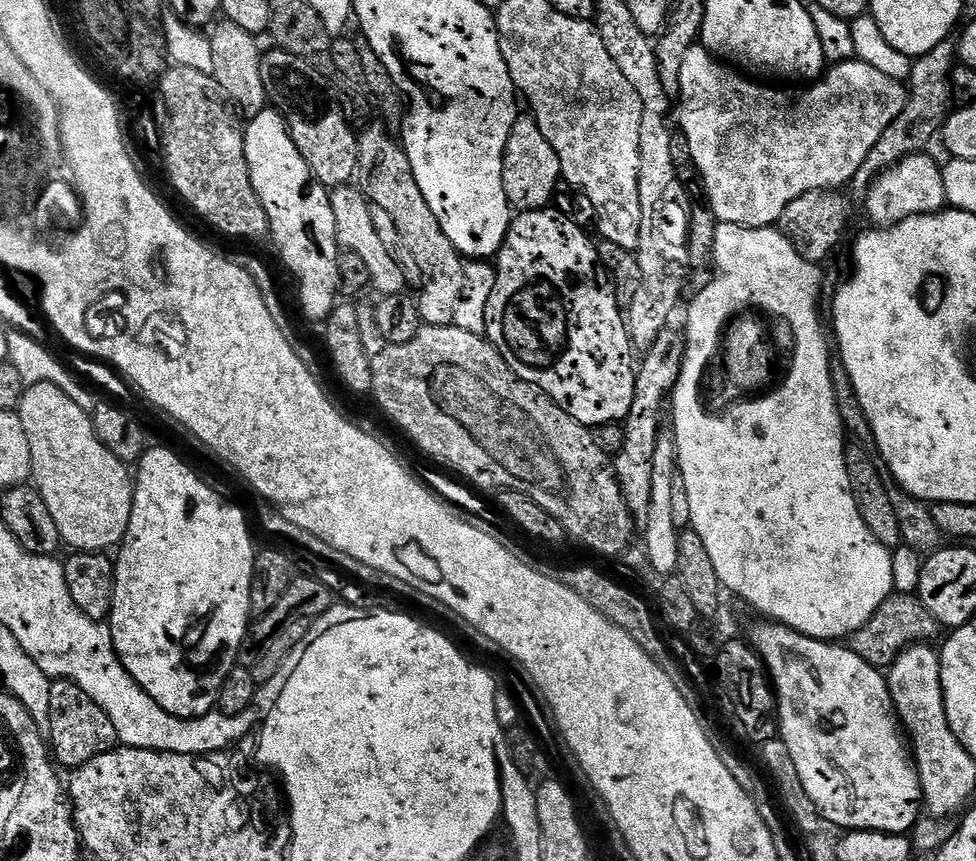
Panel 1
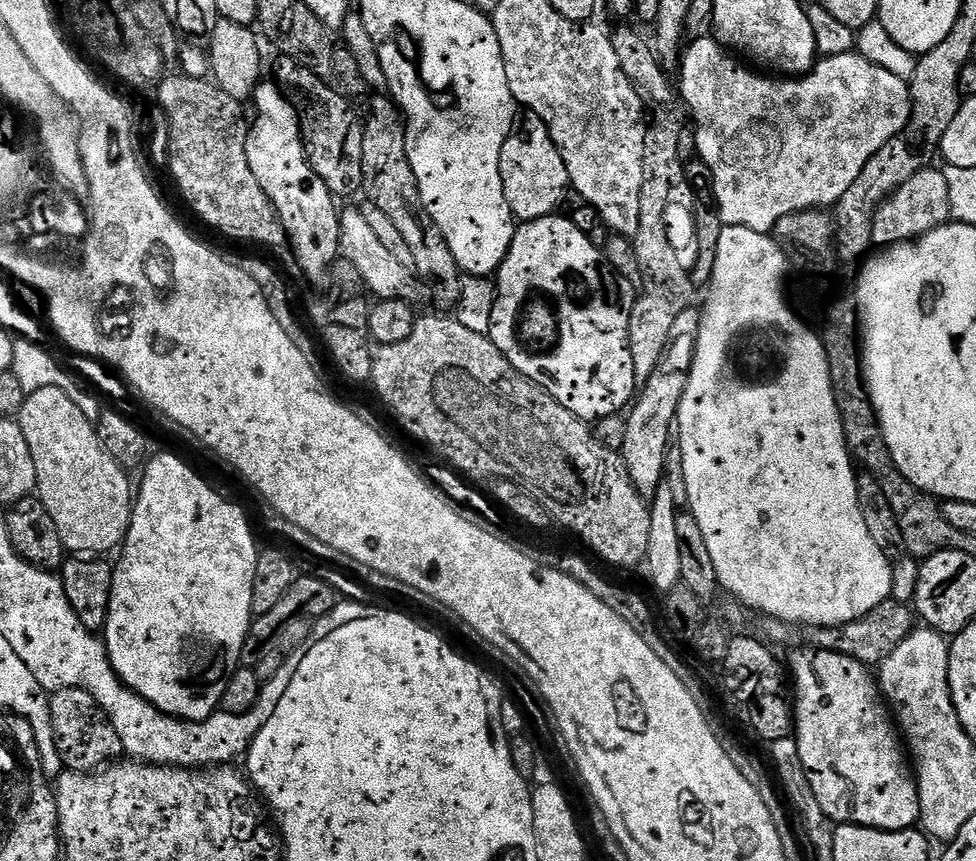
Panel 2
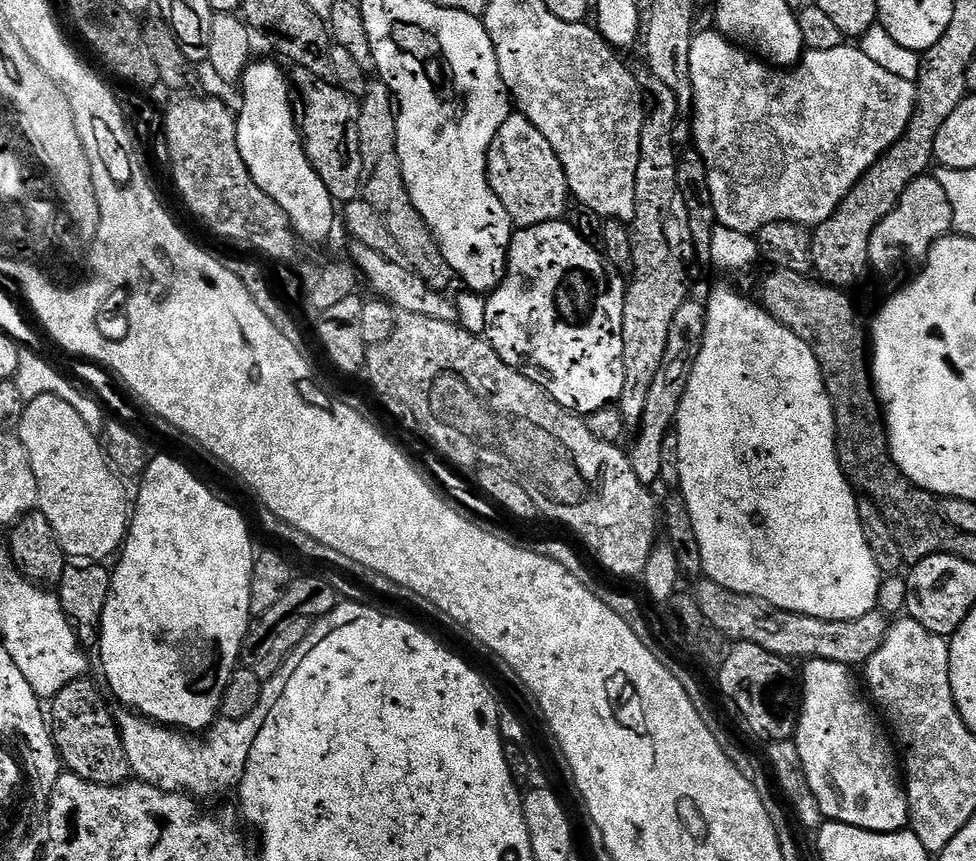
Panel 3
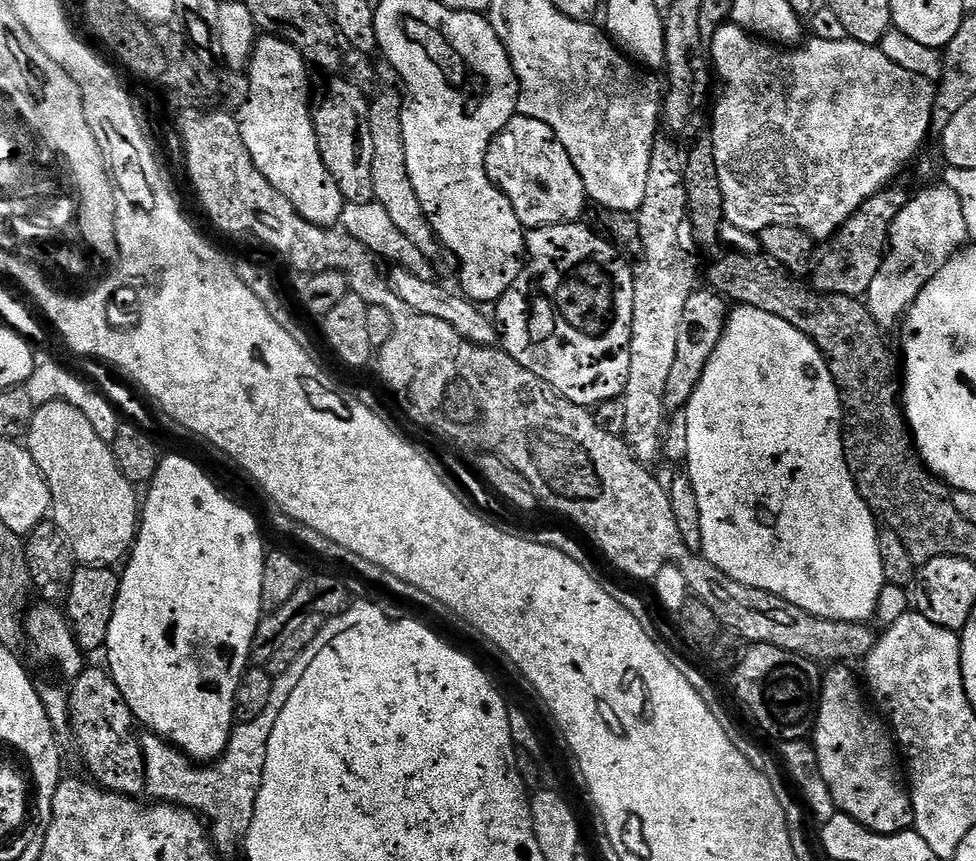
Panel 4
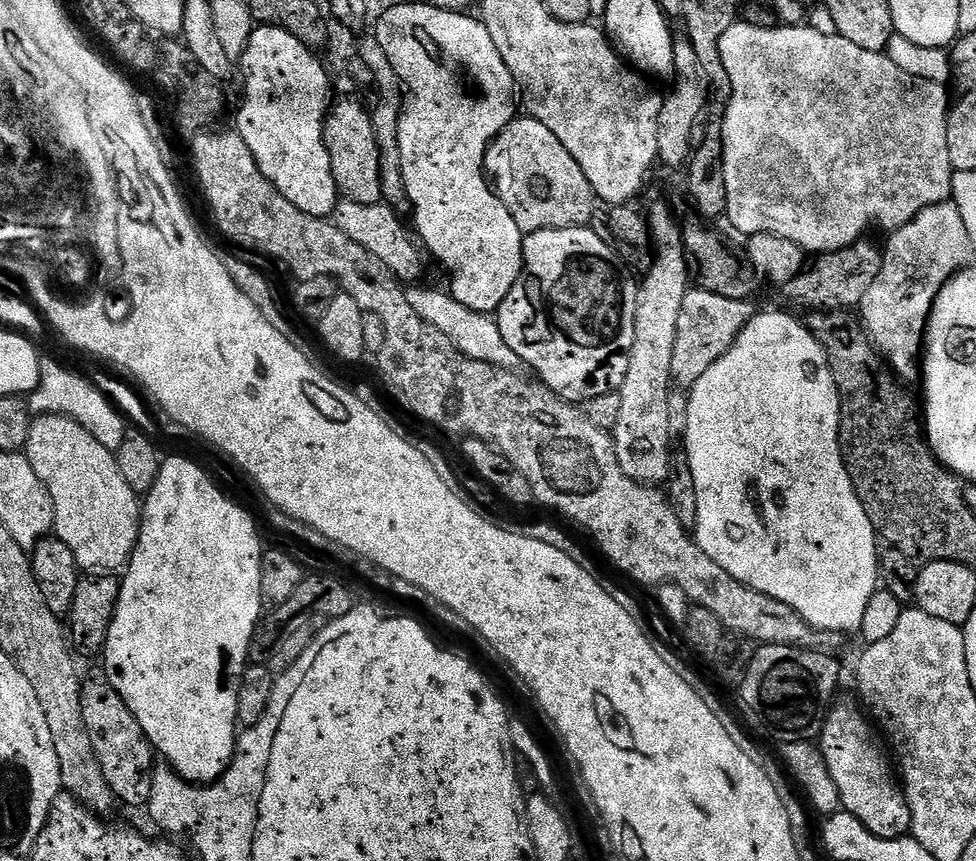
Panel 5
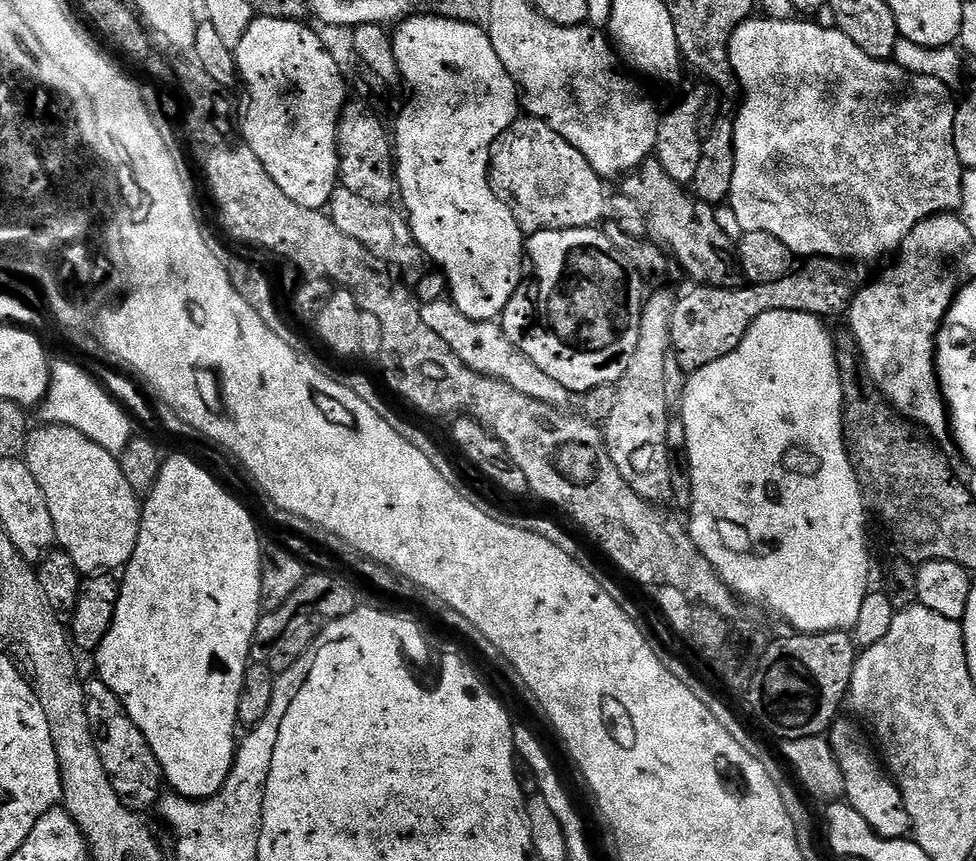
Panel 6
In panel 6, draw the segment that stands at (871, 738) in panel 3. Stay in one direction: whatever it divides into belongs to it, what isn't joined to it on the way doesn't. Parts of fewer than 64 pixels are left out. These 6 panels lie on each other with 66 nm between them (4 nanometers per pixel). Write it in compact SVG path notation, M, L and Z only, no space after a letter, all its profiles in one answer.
M845 718L837 719L830 729L830 743L838 758L838 766L842 766L844 779L844 795L846 802L870 822L870 826L882 838L887 840L902 840L911 833L910 814L906 814L906 806L902 802L902 794L896 781L890 778L890 773L882 763L873 741L866 735L865 729L859 723L851 724Z

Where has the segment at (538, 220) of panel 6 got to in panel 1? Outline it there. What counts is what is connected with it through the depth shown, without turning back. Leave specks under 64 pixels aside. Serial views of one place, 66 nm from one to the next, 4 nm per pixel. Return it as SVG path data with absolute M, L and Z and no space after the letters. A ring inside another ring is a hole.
M531 114L517 115L508 142L511 147L505 152L502 162L502 186L506 190L508 203L517 213L547 209L551 205L548 203L551 202L556 187L562 184L560 163L558 154L554 154L554 146L546 144L546 134L542 134L538 122ZM540 155L544 157L541 158L540 164L536 164Z

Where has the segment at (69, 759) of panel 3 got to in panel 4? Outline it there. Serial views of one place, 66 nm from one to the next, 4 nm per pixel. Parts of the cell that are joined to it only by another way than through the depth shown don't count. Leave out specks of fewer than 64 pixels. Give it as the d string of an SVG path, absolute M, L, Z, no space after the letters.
M85 667L79 676L71 681L68 701L72 711L74 736L80 739L80 748L84 751L84 760L92 771L92 776L99 787L117 792L120 796L140 798L145 795L146 766L140 745L138 721L133 716L122 690L108 673L107 667Z

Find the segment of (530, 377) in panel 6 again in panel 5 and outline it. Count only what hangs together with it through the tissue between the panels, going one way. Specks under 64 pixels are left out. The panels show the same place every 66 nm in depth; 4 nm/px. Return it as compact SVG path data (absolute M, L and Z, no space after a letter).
M412 286L407 289L410 306L414 306L414 311L418 313L418 318L422 318L422 322L430 322L434 330L442 330L442 334L450 338L450 342L459 352L478 362L496 364L500 368L516 370L521 367L518 354L514 354L514 350L506 346L506 338L502 338L502 330L498 326L495 315L475 312L462 306L462 302L452 297L451 291L439 292L436 288L420 287L424 286Z

